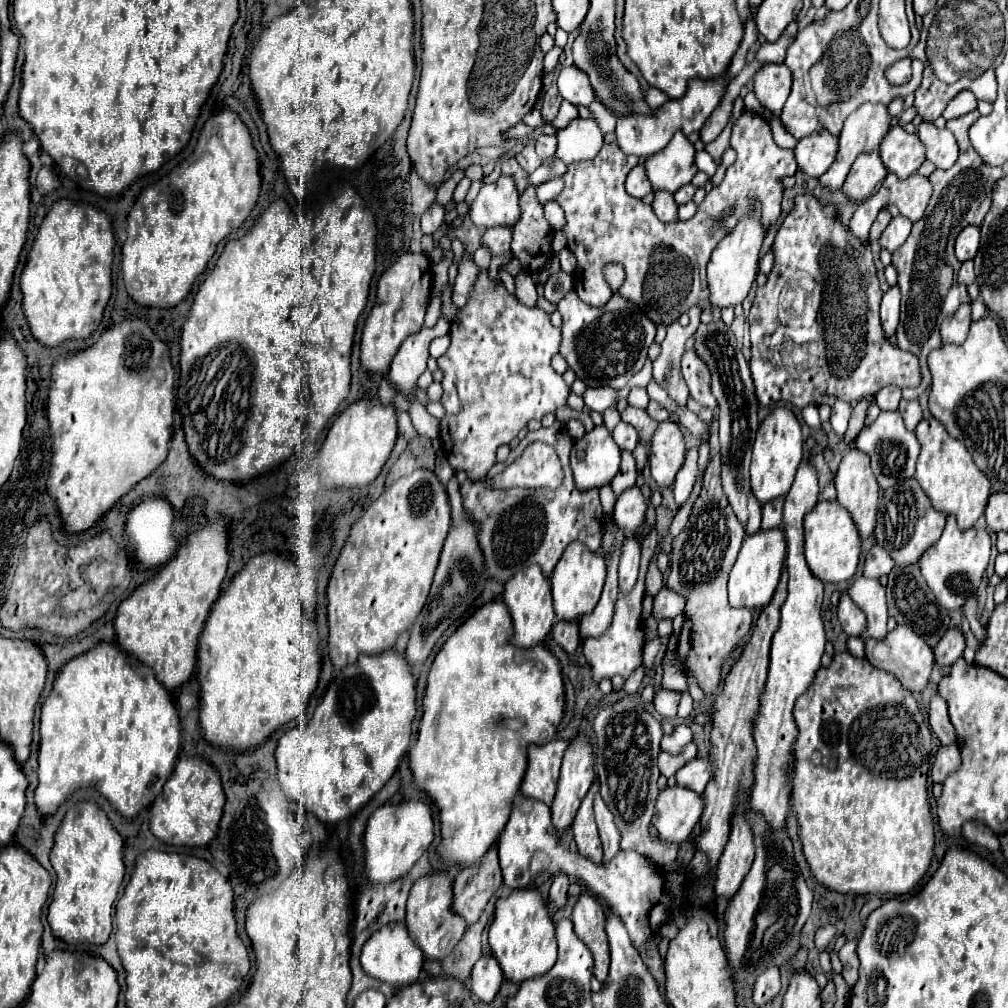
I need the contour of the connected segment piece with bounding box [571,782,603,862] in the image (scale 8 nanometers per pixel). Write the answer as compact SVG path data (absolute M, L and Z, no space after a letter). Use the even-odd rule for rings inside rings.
M595 782L591 786L591 790L587 792L585 800L581 802L581 806L577 810L577 816L573 818L573 824L571 824L573 840L579 848L579 854L593 860L593 862L601 862L601 856L603 856L601 840L599 840L595 816L593 816L593 800L595 800L597 792L599 792L599 784Z

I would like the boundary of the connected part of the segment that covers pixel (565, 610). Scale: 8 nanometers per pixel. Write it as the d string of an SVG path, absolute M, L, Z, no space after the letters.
M573 542L565 548L561 560L557 562L551 574L551 592L553 592L553 610L559 620L579 620L581 616L593 612L601 596L605 582L605 562L597 552L591 552L581 542Z

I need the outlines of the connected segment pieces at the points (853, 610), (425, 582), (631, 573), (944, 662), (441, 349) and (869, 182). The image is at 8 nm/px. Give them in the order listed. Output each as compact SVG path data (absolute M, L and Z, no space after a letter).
M841 594L839 606L837 606L837 616L839 616L839 624L847 636L859 638L867 628L865 614L861 612L859 606L853 604L853 600L847 594Z
M419 468L399 478L389 486L353 524L345 548L333 568L329 590L327 590L327 612L329 612L329 654L337 672L357 660L359 652L377 654L393 648L397 634L409 630L419 616L439 562L439 554L449 532L451 506L443 484L431 470Z
M637 536L625 538L625 548L621 548L619 560L619 590L629 592L635 586L641 558L641 540Z
M949 628L949 632L945 632L945 636L935 646L935 660L941 666L951 666L955 660L963 656L963 650L965 650L963 632L959 628Z
M447 334L447 336L441 336L441 338L437 338L437 340L433 340L431 346L429 346L431 358L441 358L441 356L445 354L447 346L449 346L449 334Z
M863 152L851 166L851 172L843 184L843 190L849 198L869 196L887 176L887 170L881 162L879 152Z

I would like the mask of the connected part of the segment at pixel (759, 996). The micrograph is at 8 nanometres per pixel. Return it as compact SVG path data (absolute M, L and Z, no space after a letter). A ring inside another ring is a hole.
M773 966L769 970L765 970L753 988L753 1002L759 1006L769 1004L769 1000L773 1000L781 990L781 982L779 982L779 968Z

